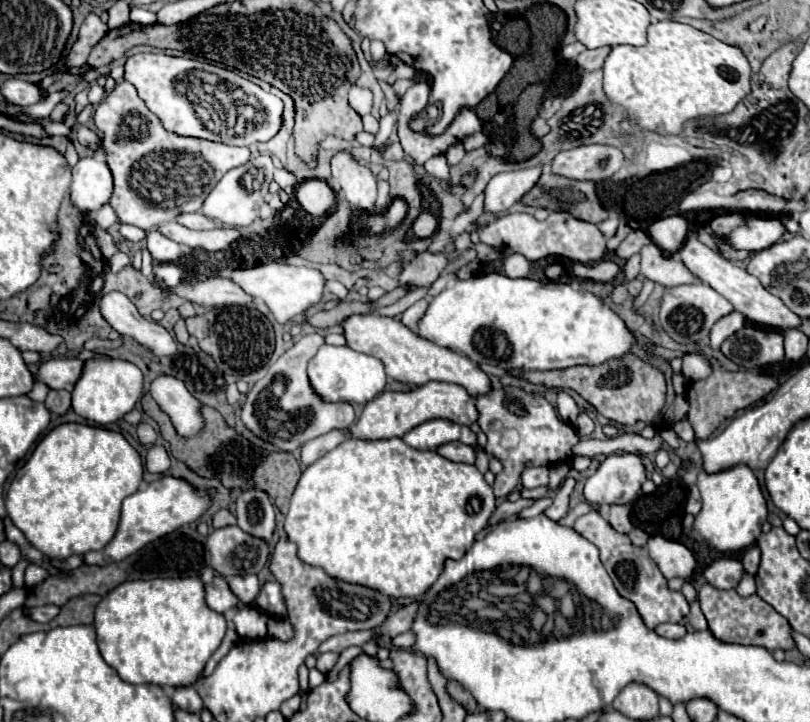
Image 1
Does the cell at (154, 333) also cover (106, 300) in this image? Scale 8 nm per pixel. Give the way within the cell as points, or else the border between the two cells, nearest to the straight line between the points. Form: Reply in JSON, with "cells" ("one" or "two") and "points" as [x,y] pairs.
{"cells":"one","points":[[152,334]]}

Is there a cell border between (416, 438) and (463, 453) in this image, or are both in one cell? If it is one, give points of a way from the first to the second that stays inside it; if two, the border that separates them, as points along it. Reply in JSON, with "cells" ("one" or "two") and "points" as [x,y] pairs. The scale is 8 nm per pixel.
{"cells":"two","points":[[436,451],[441,445],[446,445],[453,441],[458,441],[477,449]]}

